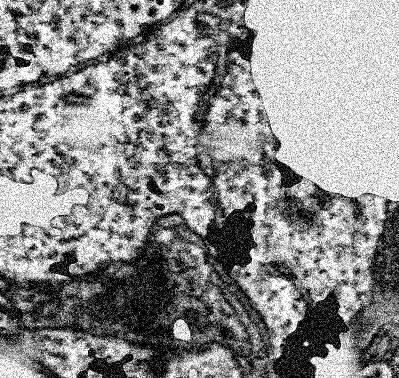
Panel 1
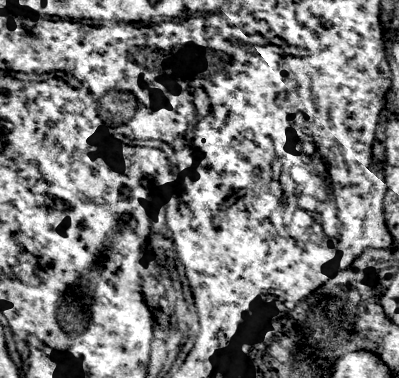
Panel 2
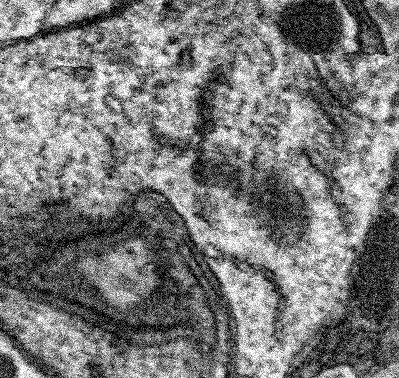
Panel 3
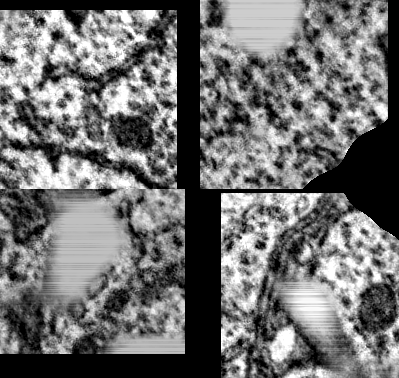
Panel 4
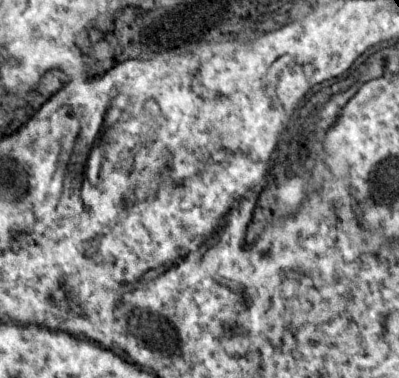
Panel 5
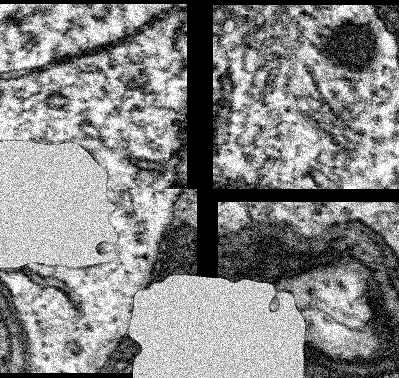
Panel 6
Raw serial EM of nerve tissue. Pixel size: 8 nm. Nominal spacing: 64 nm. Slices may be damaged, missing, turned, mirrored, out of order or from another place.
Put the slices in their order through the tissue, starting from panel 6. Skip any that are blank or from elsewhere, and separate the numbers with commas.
6, 3, 1, 4, 5, 2

